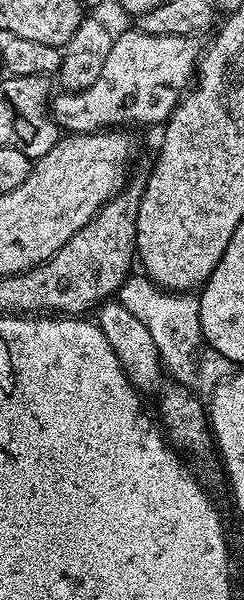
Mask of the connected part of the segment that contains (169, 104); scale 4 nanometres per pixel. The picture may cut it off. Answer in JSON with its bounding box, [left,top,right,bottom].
[50,29,200,135]

